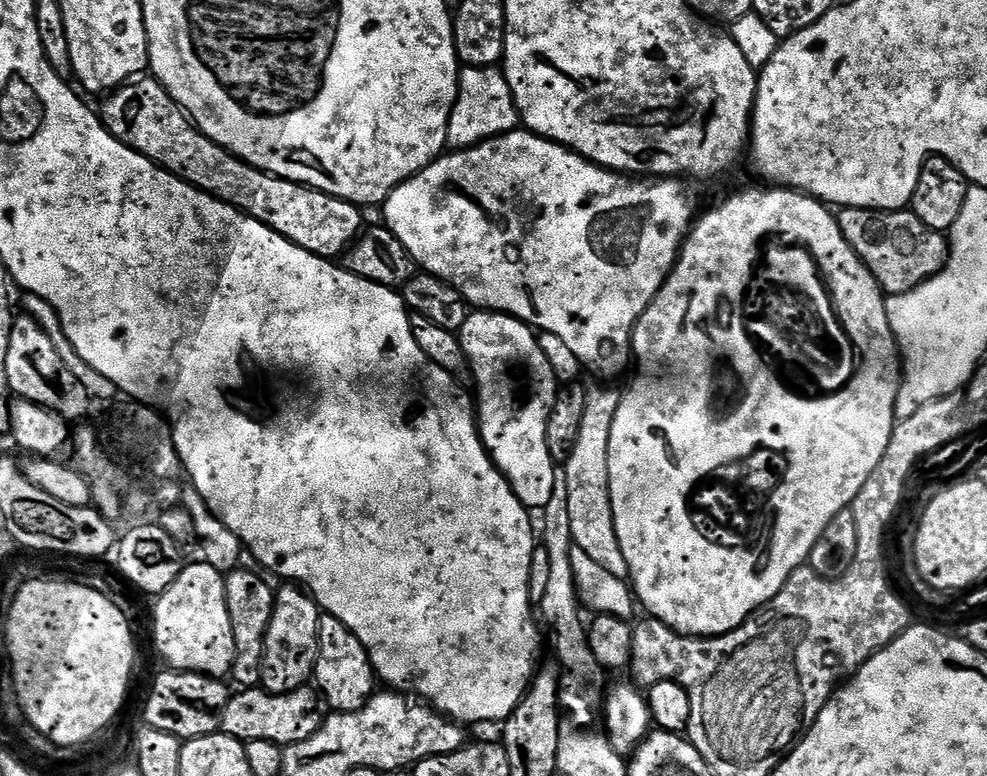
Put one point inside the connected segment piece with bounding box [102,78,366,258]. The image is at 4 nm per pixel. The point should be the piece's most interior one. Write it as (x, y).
(142, 114)

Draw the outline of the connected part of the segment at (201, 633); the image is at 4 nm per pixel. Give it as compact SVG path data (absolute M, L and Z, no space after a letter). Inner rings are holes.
M205 562L198 564L185 563L184 568L170 582L170 586L161 592L155 601L156 613L152 620L156 625L152 628L152 636L156 639L156 648L165 660L168 668L177 668L180 672L201 672L203 676L224 678L232 671L232 663L236 657L234 646L234 630L230 622L230 610L226 602L225 573L219 572Z

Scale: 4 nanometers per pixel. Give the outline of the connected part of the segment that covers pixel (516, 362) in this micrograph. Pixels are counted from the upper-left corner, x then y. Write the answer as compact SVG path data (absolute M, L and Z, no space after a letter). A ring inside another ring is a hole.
M472 310L469 311L458 335L462 342L462 350L468 359L471 379L476 379L478 423L484 449L496 463L498 471L507 478L508 485L512 487L524 507L529 510L543 510L546 502L550 502L554 494L554 482L558 471L558 465L553 460L548 445L548 423L552 408L556 405L558 381L554 370L550 370L550 362L546 362L546 354L542 354L537 333L517 316L509 316L506 312Z

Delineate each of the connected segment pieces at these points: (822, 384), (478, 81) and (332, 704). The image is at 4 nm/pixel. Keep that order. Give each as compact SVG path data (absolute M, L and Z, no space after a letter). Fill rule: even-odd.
M760 186L764 188L748 188L745 192L736 192L729 200L721 202L717 208L712 208L704 217L697 219L693 223L682 247L680 255L676 257L676 264L672 267L672 273L666 278L662 290L650 302L650 306L642 314L640 321L636 323L636 328L632 332L632 351L634 357L634 368L636 364L636 377L632 380L632 385L628 388L628 393L623 393L618 414L614 418L614 426L610 430L610 506L614 510L614 530L618 534L618 546L622 546L622 554L626 558L628 575L630 577L630 587L638 601L639 607L644 608L649 617L660 620L666 626L670 626L675 632L682 633L683 636L724 636L732 632L742 622L746 622L752 613L756 612L790 578L790 574L795 568L805 567L808 555L814 550L814 542L822 538L822 530L830 526L830 522L838 513L845 511L851 505L852 500L866 486L866 478L874 474L874 466L882 462L882 454L886 454L886 446L890 446L892 430L898 421L896 418L896 399L900 393L900 381L902 379L902 361L900 350L896 346L896 339L890 330L890 322L886 318L886 306L884 301L886 293L881 288L880 283L870 274L866 262L854 254L850 242L840 229L839 219L834 215L833 209L829 205L819 201L814 196L805 196L802 192L793 192L790 188L779 186ZM764 356L780 356L780 376L776 373L776 368ZM753 524L756 528L772 528L772 537L768 540L768 553L763 556L760 552L752 549L752 536L744 527Z
M461 67L458 98L454 102L454 110L448 123L449 149L472 148L494 136L517 131L520 123L520 111L516 108L510 82L506 82L504 73L499 67Z
M327 614L321 615L318 626L318 658L314 684L327 707L337 712L353 712L366 706L366 702L378 688L378 677L372 669L366 646L362 646L362 642L358 642L358 638L354 638L352 631L338 618Z

